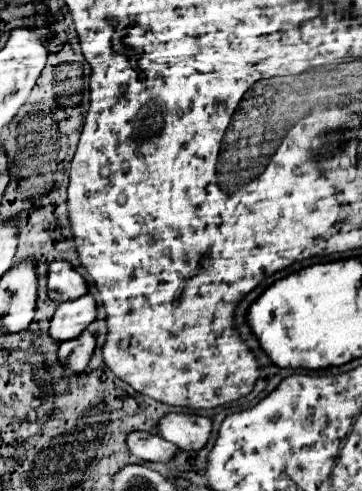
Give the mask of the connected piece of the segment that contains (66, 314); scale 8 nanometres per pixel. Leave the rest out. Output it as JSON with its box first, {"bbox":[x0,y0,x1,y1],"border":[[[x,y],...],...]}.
{"bbox":[50,294,96,342],"border":[[[86,294],[72,302],[62,302],[50,322],[50,336],[64,342],[76,338],[96,320],[96,300]]]}

